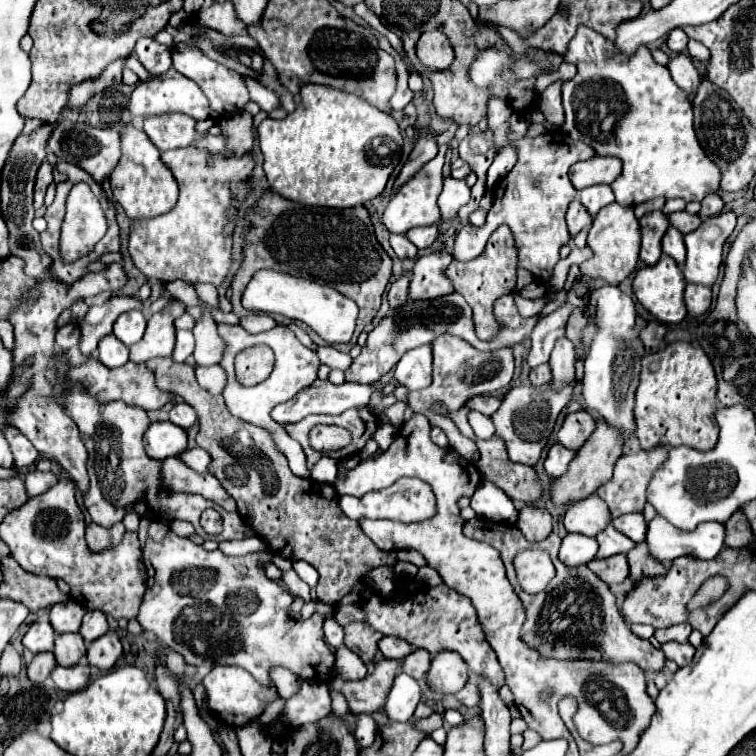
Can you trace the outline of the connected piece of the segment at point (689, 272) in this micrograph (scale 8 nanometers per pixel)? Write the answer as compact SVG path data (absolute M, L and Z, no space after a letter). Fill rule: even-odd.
M724 212L714 218L706 218L700 228L684 236L688 258L682 268L686 282L712 286L718 278L718 268L724 256L726 238L736 226L736 214Z

